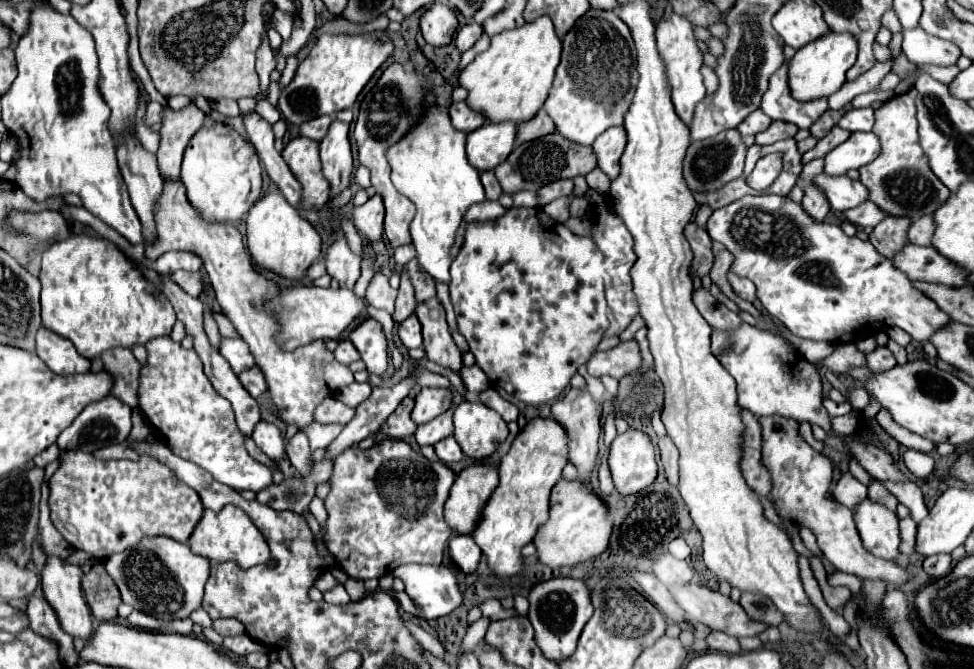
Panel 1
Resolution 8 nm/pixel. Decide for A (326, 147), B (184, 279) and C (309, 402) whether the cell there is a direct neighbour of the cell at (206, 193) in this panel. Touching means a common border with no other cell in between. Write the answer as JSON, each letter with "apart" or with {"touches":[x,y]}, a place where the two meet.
{"A":"apart","B":"apart","C":{"touches":[199,213]}}

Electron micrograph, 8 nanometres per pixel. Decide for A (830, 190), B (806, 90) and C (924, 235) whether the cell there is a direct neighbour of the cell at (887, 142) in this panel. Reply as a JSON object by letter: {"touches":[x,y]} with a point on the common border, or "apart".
{"A":{"touches":[864,186]},"B":"apart","C":{"touches":[922,216]}}

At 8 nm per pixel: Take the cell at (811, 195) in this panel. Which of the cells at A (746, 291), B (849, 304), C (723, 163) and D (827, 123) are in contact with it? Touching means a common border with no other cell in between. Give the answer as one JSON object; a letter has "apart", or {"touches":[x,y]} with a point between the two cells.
{"A":"apart","B":{"touches":[809,215]},"C":"apart","D":"apart"}

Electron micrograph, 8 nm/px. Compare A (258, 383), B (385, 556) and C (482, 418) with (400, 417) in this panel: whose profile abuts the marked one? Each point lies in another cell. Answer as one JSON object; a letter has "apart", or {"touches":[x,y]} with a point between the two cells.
{"A":"apart","B":{"touches":[397,438]},"C":"apart"}

